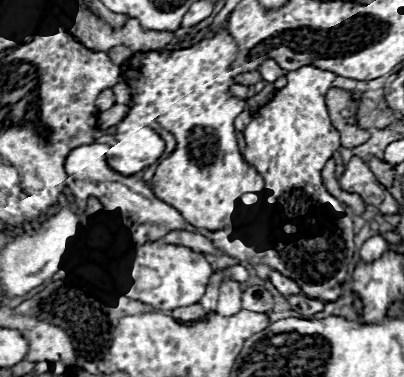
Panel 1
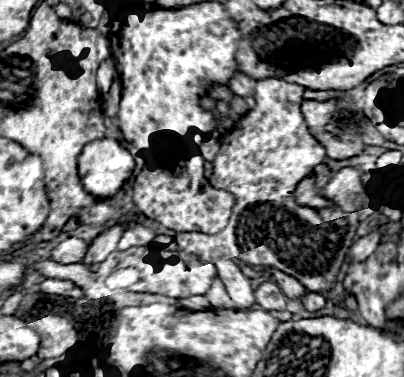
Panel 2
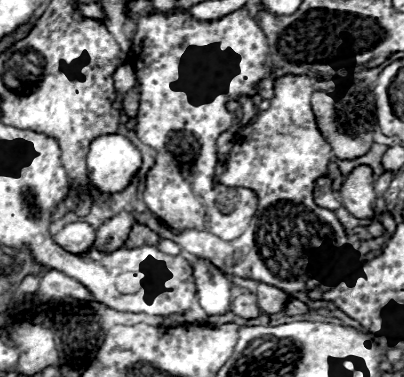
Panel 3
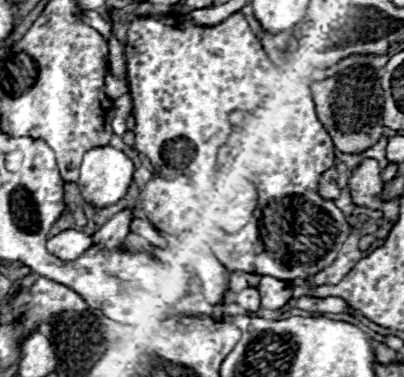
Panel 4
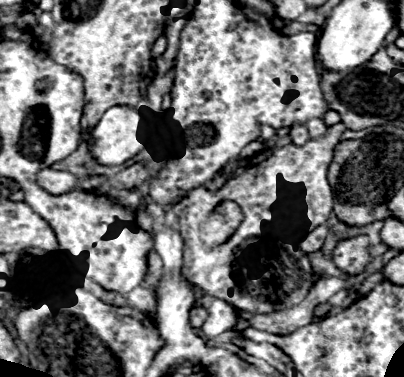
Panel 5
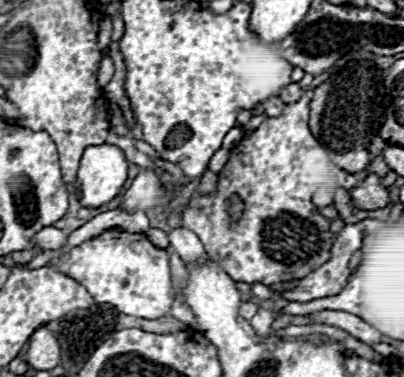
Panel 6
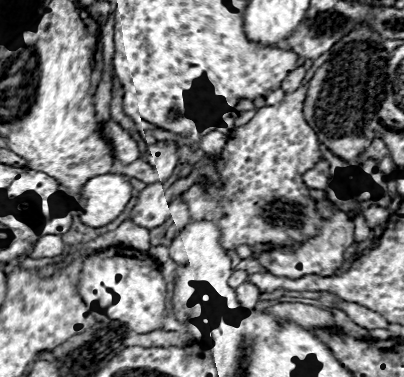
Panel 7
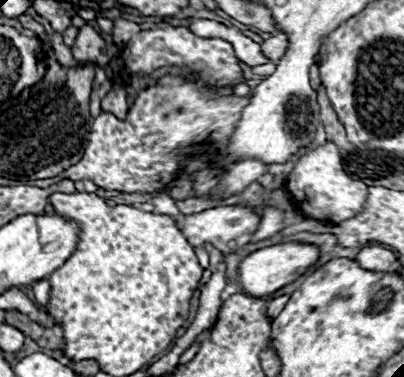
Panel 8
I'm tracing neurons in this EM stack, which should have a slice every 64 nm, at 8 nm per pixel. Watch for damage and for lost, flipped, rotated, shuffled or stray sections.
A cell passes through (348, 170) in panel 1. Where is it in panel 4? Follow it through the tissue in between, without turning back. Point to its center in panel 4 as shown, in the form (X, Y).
(365, 185)

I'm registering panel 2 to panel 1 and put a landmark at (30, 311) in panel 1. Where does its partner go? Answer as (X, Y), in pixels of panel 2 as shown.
(6, 319)

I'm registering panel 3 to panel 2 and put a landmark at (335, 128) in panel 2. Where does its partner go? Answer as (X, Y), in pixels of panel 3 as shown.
(341, 121)

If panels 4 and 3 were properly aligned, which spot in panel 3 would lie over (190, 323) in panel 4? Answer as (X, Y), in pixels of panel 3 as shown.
(187, 332)

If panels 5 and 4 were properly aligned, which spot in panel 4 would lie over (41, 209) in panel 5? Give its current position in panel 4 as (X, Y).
(57, 277)

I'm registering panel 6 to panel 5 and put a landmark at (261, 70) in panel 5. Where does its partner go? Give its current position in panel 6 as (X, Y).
(212, 56)

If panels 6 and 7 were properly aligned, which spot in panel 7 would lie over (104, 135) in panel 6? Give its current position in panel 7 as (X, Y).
(112, 162)

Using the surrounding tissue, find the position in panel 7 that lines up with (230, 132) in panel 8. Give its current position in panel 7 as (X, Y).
(220, 215)

